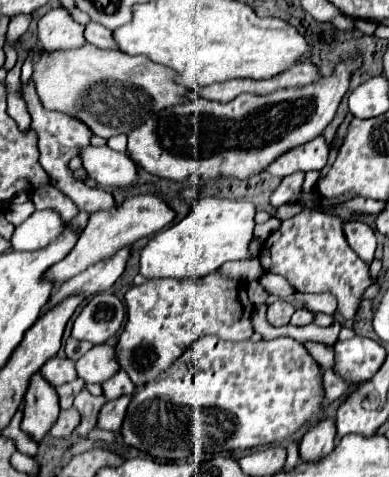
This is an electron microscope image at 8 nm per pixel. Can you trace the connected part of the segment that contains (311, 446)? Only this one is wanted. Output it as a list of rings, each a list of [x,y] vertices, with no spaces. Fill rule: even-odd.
[[[323,416],[319,422],[315,422],[299,442],[301,460],[319,460],[321,456],[327,456],[335,446],[335,434],[333,418]]]

